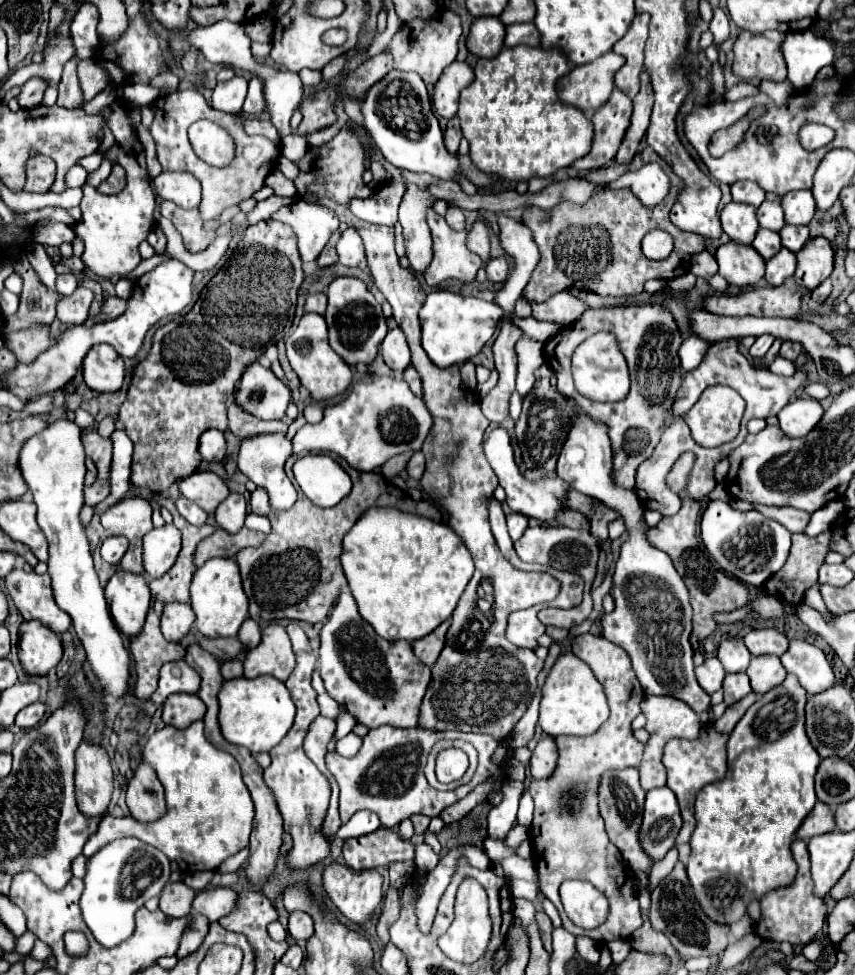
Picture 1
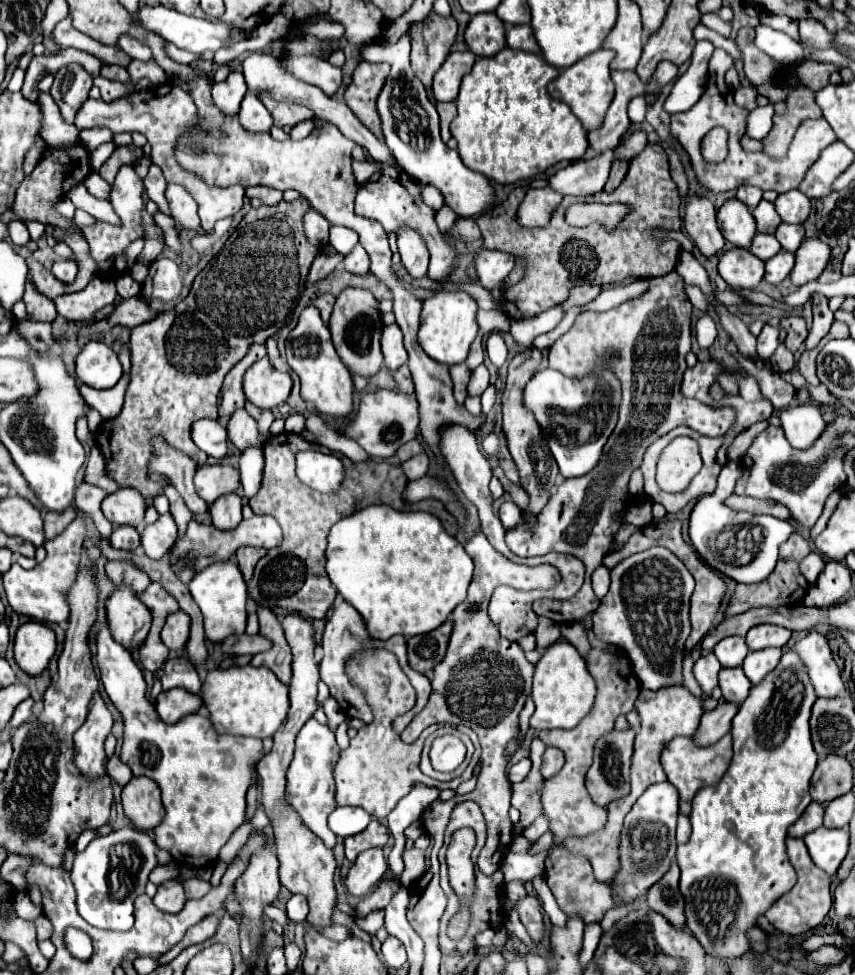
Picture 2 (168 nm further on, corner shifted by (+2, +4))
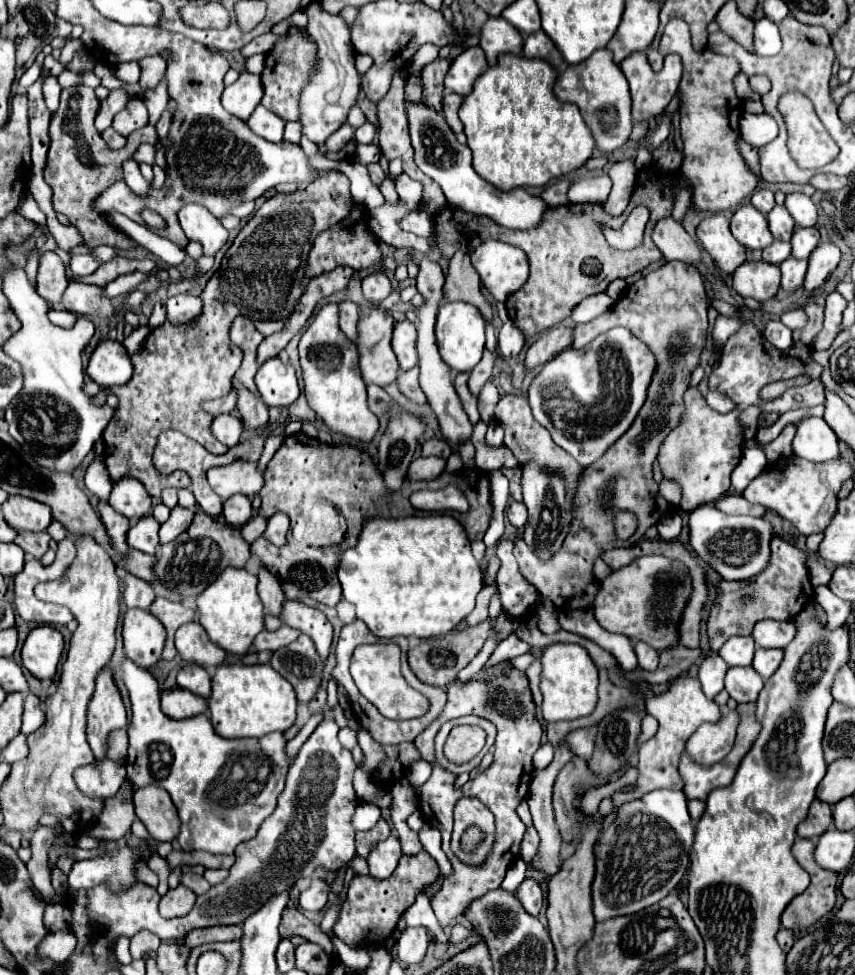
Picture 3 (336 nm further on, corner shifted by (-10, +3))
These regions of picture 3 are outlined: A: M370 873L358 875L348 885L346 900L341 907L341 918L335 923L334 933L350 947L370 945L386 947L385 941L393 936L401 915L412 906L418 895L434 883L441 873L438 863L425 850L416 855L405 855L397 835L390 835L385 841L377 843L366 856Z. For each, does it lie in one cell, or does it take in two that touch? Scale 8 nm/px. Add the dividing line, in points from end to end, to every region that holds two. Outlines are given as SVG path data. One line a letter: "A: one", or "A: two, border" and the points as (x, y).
A: two, border (402, 853), (395, 868), (386, 878), (375, 878), (368, 874)

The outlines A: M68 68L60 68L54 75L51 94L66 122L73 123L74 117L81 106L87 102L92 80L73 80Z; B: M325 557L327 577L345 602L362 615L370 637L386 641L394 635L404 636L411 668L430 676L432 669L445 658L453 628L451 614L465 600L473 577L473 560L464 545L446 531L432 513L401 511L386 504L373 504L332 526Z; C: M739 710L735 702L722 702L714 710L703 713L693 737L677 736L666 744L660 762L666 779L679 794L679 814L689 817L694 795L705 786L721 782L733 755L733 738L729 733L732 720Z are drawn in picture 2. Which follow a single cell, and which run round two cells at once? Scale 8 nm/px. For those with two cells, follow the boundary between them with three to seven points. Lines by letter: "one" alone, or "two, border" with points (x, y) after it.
A: one
B: two, border (450, 617), (436, 628), (426, 633), (412, 635), (407, 639)
C: two, border (728, 733), (709, 745), (700, 745), (692, 738)

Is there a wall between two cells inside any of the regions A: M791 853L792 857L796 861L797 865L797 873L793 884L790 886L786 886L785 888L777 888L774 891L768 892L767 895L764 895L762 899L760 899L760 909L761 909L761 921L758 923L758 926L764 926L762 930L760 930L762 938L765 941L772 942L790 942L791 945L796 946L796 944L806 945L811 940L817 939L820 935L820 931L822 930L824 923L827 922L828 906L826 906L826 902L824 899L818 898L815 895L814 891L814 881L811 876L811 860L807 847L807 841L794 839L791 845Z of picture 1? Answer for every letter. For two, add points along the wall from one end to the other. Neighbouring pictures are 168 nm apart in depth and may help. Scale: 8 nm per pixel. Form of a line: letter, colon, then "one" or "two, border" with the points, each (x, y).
A: one

